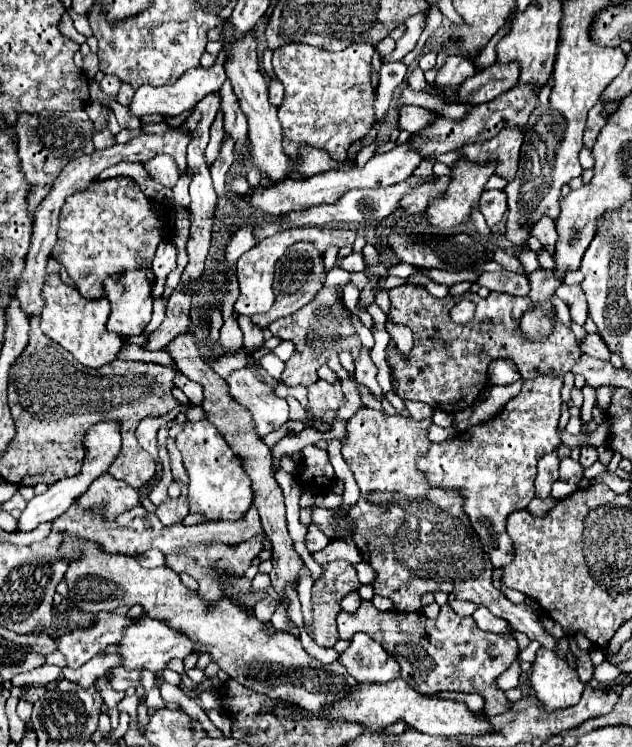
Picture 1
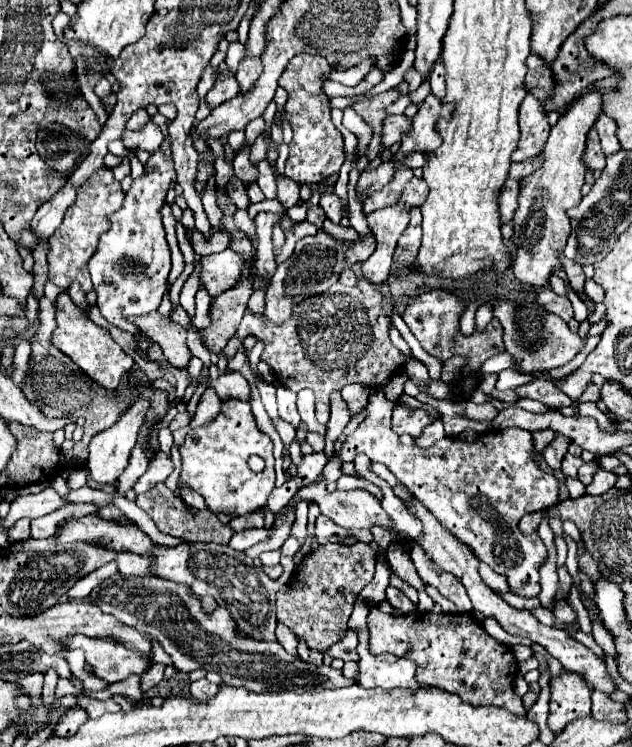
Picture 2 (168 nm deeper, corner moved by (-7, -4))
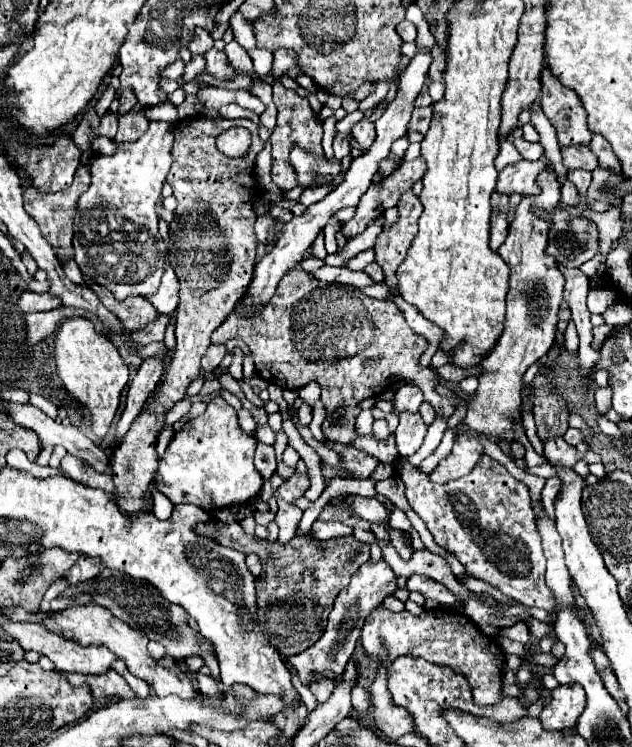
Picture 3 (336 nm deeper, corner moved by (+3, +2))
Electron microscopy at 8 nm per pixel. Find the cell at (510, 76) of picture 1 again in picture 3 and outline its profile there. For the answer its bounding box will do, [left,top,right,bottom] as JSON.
[541,68,591,146]

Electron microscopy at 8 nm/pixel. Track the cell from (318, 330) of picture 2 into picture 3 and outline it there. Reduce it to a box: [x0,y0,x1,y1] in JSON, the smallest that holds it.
[211,266,459,444]

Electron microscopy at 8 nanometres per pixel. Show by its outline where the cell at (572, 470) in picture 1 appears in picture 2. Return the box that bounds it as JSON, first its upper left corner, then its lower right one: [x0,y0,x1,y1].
[563,454,583,478]

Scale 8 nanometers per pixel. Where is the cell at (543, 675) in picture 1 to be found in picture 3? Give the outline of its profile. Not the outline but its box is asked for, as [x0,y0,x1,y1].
[539,684,585,730]

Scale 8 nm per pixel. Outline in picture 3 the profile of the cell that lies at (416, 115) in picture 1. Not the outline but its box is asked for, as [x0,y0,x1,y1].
[351,120,375,148]

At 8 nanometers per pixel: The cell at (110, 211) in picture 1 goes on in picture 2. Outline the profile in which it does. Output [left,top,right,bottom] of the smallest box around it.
[49,168,123,292]

